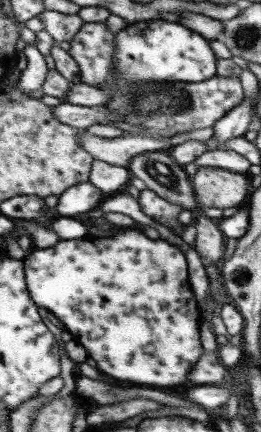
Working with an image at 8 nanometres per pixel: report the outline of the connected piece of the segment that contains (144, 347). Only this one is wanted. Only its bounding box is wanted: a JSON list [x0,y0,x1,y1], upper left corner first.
[23,230,204,386]

